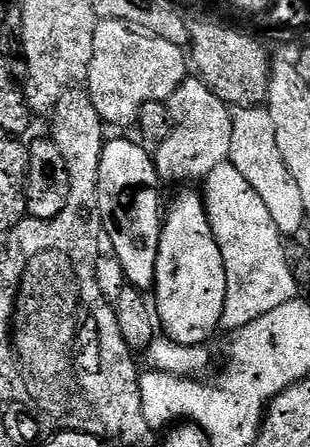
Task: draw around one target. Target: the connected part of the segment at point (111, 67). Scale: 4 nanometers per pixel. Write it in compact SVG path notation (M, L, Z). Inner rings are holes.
M99 21L92 40L92 64L84 79L90 92L92 104L96 104L96 112L100 112L103 123L110 126L131 126L138 121L138 113L142 106L149 102L166 102L180 88L180 84L188 77L188 54L185 49L172 44L163 38L155 38L153 34L139 32L125 22Z

